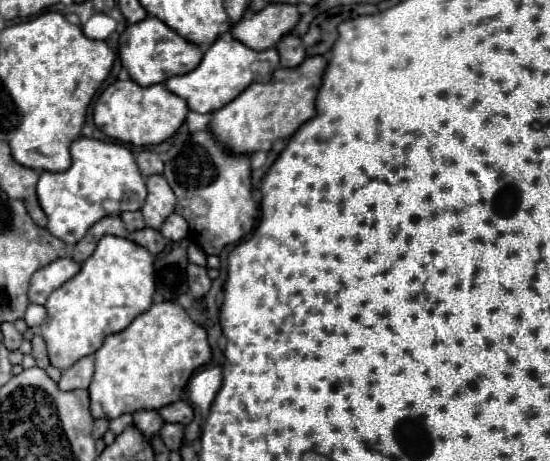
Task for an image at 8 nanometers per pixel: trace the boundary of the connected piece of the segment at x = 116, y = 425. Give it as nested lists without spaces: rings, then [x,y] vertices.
[[[130,413],[112,419],[112,421],[110,421],[110,431],[114,431],[114,435],[120,435],[128,425],[132,425],[132,415],[130,415]]]

